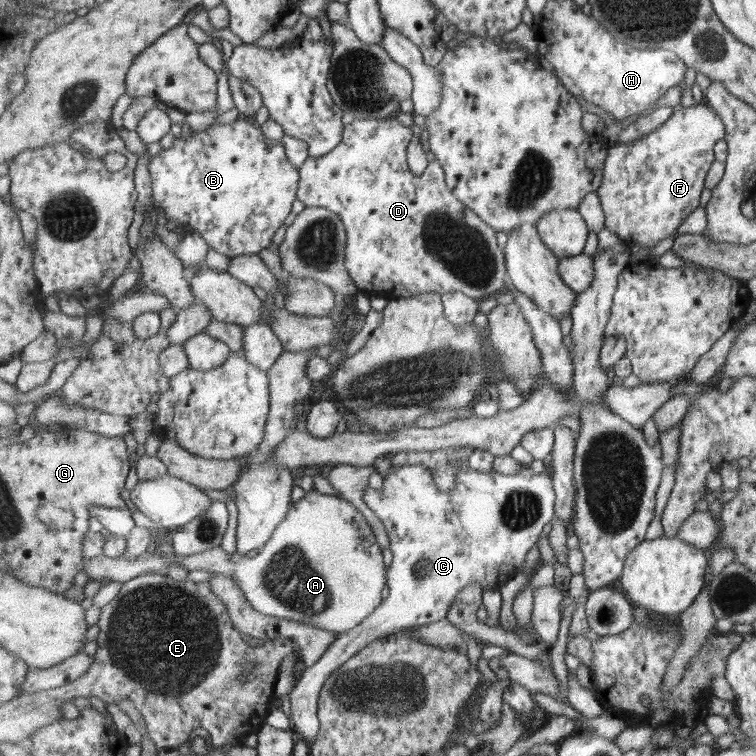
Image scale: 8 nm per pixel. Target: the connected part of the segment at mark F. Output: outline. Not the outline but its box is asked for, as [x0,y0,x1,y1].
[598,104,727,263]

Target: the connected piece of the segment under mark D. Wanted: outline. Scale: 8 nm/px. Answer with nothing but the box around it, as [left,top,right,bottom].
[298,117,508,301]

